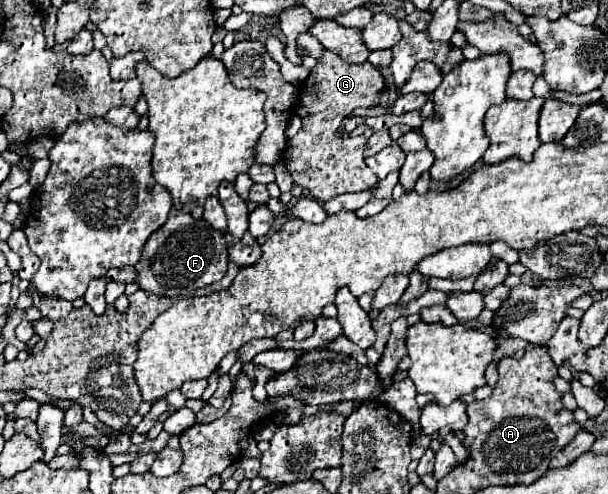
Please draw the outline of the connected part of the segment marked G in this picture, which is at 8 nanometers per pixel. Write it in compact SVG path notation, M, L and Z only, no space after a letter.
M327 49L323 51L323 57L299 87L299 103L295 111L307 111L307 115L301 117L303 125L291 139L287 139L281 153L281 161L285 163L285 169L295 185L309 189L311 197L325 203L337 195L363 191L377 183L373 171L369 171L369 167L363 163L365 139L343 139L337 135L337 129L353 109L377 107L383 89L385 77L369 61L347 63L335 53Z

